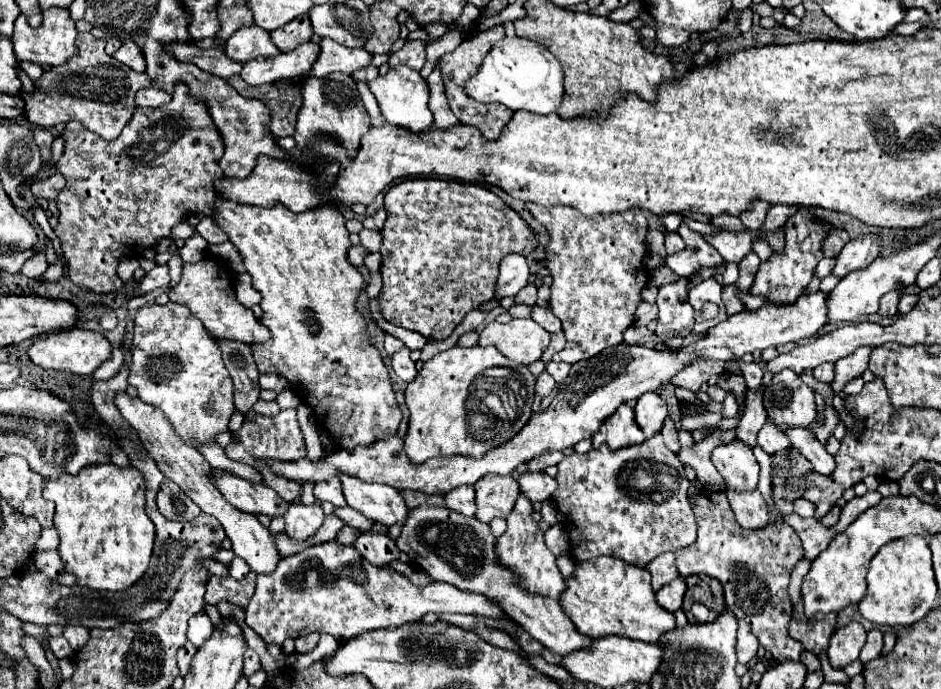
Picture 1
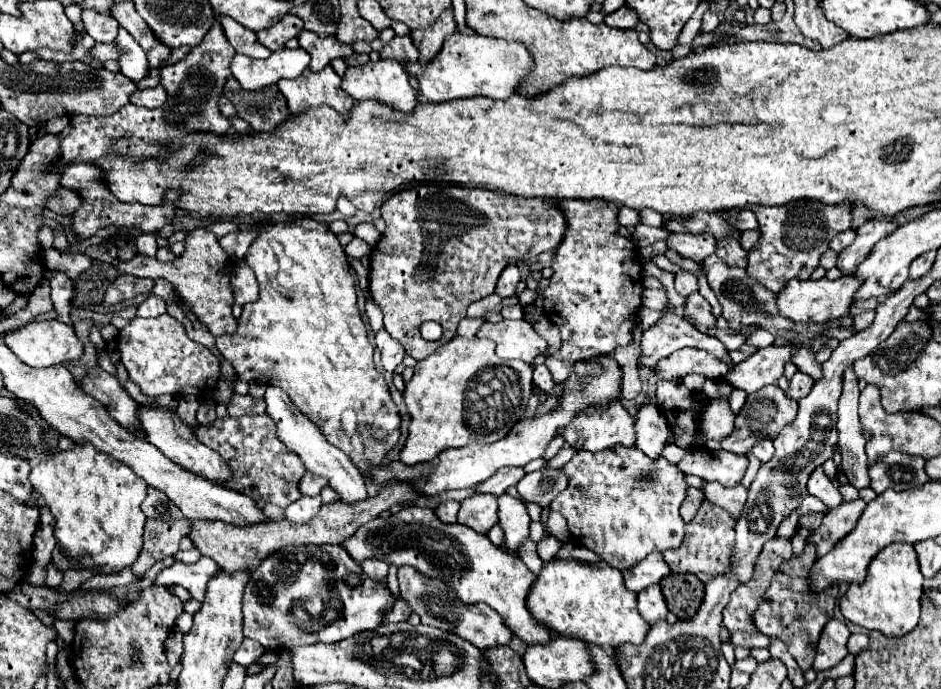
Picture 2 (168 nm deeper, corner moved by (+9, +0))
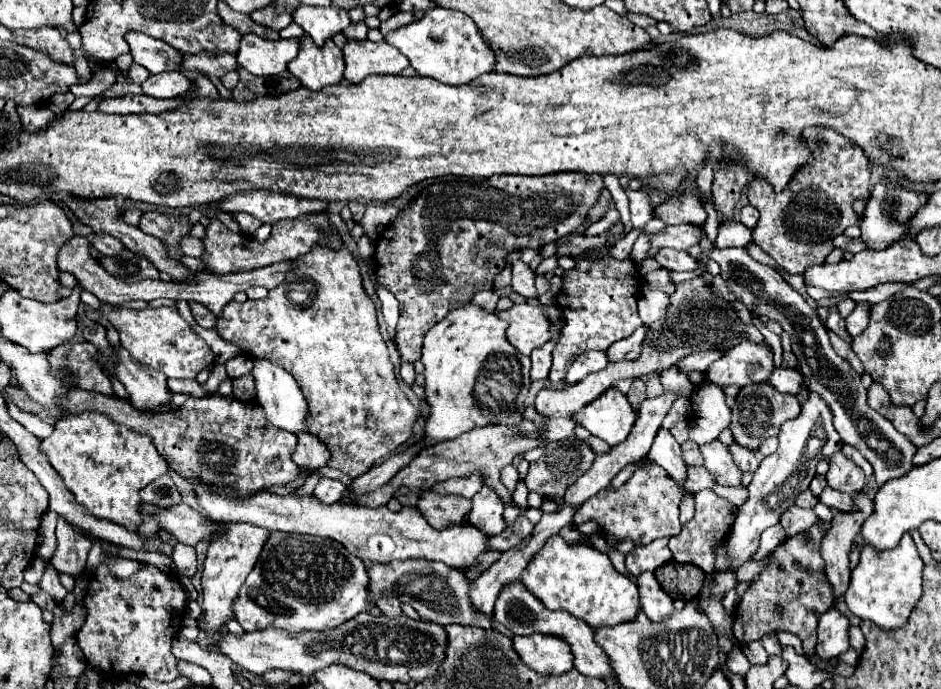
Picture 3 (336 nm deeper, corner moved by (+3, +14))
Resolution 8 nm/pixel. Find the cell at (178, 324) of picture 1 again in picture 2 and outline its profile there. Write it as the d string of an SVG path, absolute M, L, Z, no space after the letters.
M167 313L155 319L131 319L131 323L117 335L117 349L129 379L135 381L147 397L163 393L205 397L215 391L215 383L221 377L219 359L207 347L191 341L185 327Z

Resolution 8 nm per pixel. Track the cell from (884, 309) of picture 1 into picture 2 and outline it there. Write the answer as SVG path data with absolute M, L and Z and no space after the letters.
M863 311L863 313L859 313L859 315L853 317L851 329L855 329L857 333L859 333L859 331L865 331L865 329L873 323L873 319L875 319L875 311Z

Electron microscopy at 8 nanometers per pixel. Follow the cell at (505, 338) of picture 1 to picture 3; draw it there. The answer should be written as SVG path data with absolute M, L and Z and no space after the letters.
M537 303L513 305L507 311L495 311L495 315L509 323L505 333L507 341L523 355L531 355L533 349L551 339L549 321L543 317Z

